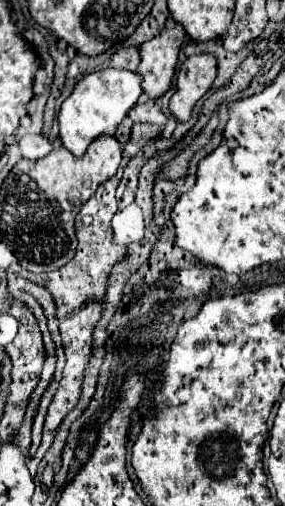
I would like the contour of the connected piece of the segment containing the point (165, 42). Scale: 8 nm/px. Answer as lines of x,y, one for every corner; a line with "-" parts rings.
176,22
140,46
142,62
138,66
138,74
142,76
142,88
150,98
160,98
170,90
184,36
184,26

